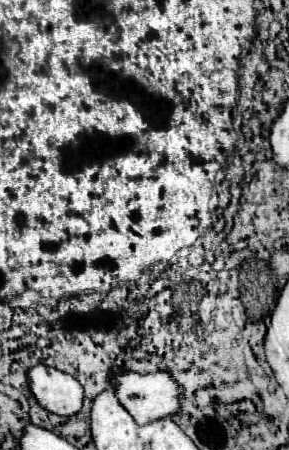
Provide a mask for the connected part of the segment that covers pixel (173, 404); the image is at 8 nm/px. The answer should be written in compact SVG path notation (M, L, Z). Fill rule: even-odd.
M115 369L113 381L115 381L115 393L117 393L121 405L125 405L125 409L135 417L135 421L139 425L145 425L145 423L151 423L151 421L157 421L163 417L171 417L181 409L179 401L183 395L183 387L173 379L173 375L169 371L139 375L139 373Z

